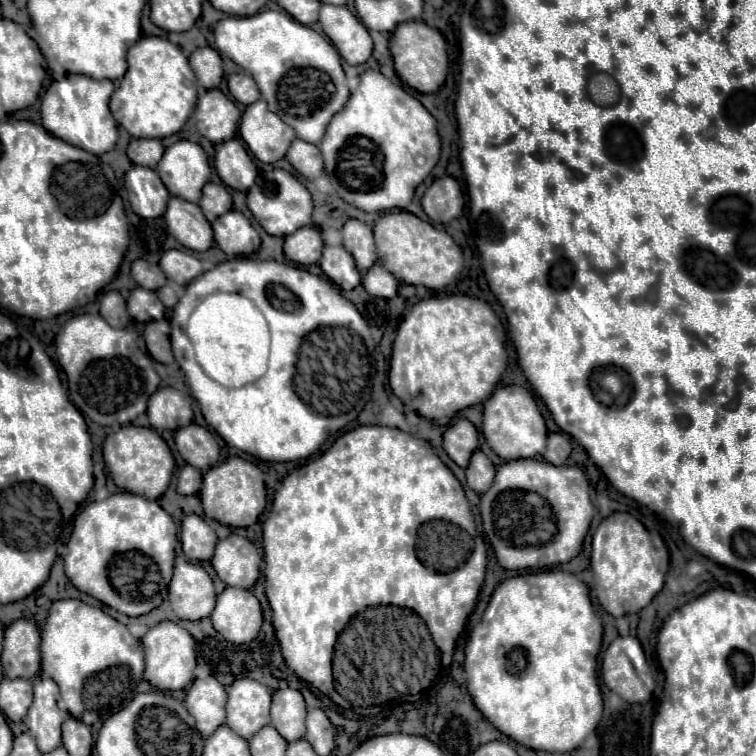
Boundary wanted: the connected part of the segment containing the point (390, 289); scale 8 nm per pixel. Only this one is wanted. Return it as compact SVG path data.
M375 263L375 267L371 267L371 271L363 277L363 287L373 297L391 299L397 295L397 285L397 279L379 263Z

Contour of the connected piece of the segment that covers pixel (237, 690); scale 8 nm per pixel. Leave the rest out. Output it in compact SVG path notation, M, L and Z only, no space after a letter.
M235 679L231 687L227 687L227 721L239 737L251 739L261 727L269 725L269 705L271 693L259 681L253 679Z

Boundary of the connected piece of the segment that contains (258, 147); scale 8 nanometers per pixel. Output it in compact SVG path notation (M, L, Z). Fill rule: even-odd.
M263 99L245 109L239 131L247 147L263 163L275 163L283 159L291 141L295 139L293 127L287 127L287 123L271 113Z

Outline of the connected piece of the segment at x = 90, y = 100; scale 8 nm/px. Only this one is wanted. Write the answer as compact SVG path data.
M67 75L61 81L53 81L41 99L43 127L51 135L75 147L83 147L93 155L107 153L117 143L117 123L109 111L111 93L113 93L113 83L109 79L95 81L85 75Z

